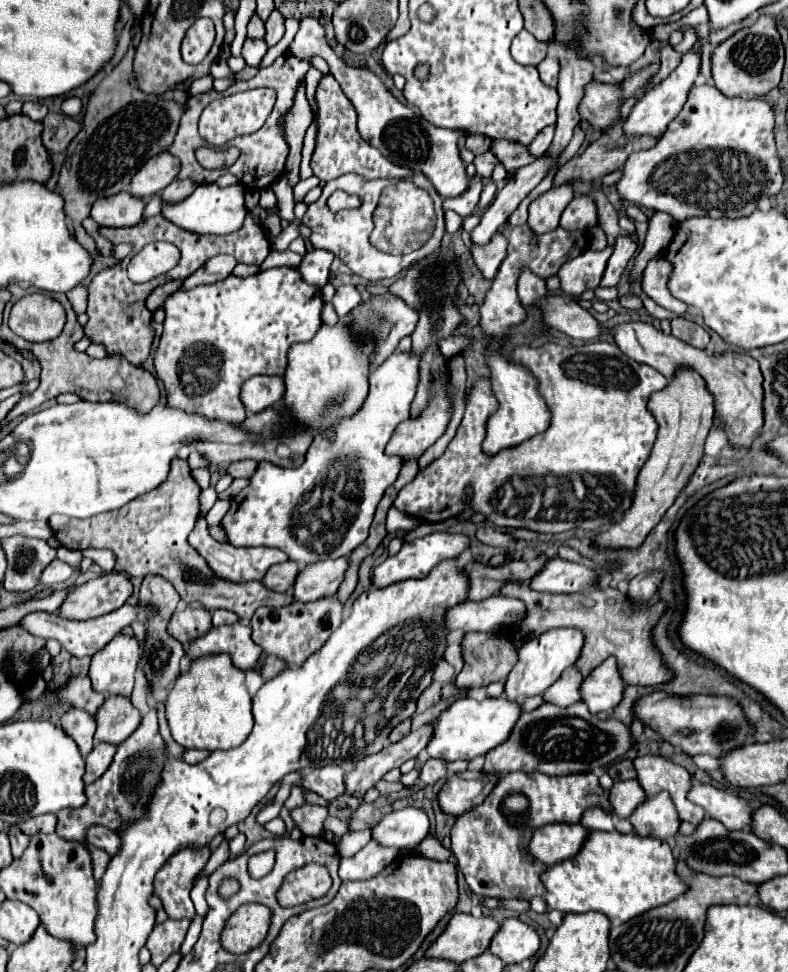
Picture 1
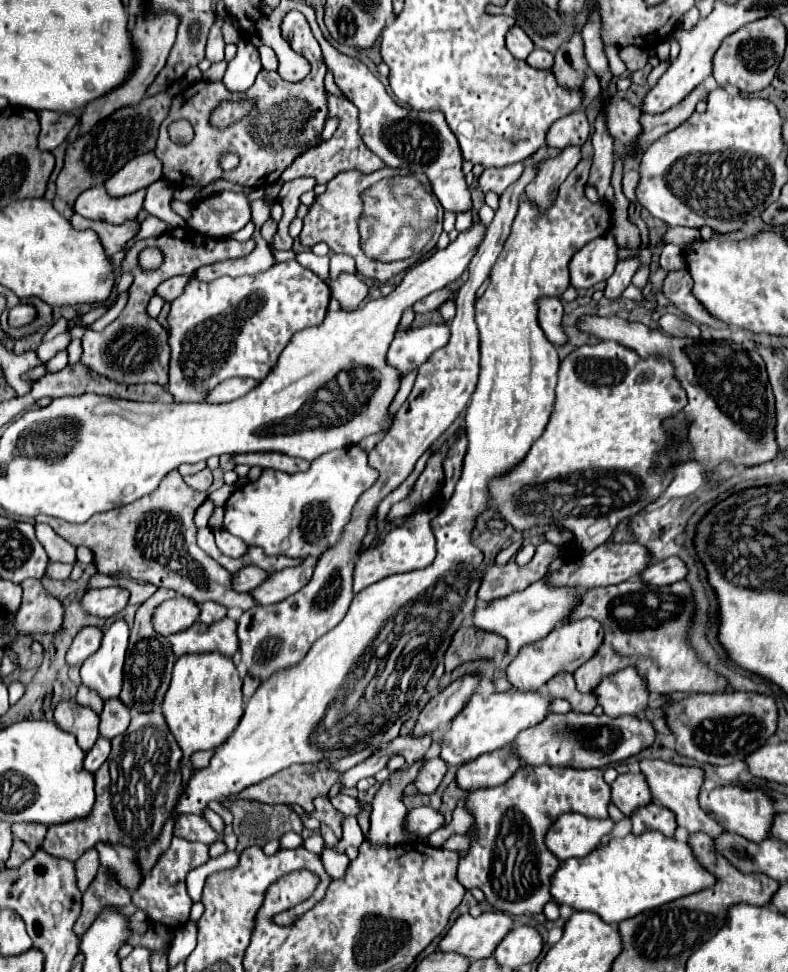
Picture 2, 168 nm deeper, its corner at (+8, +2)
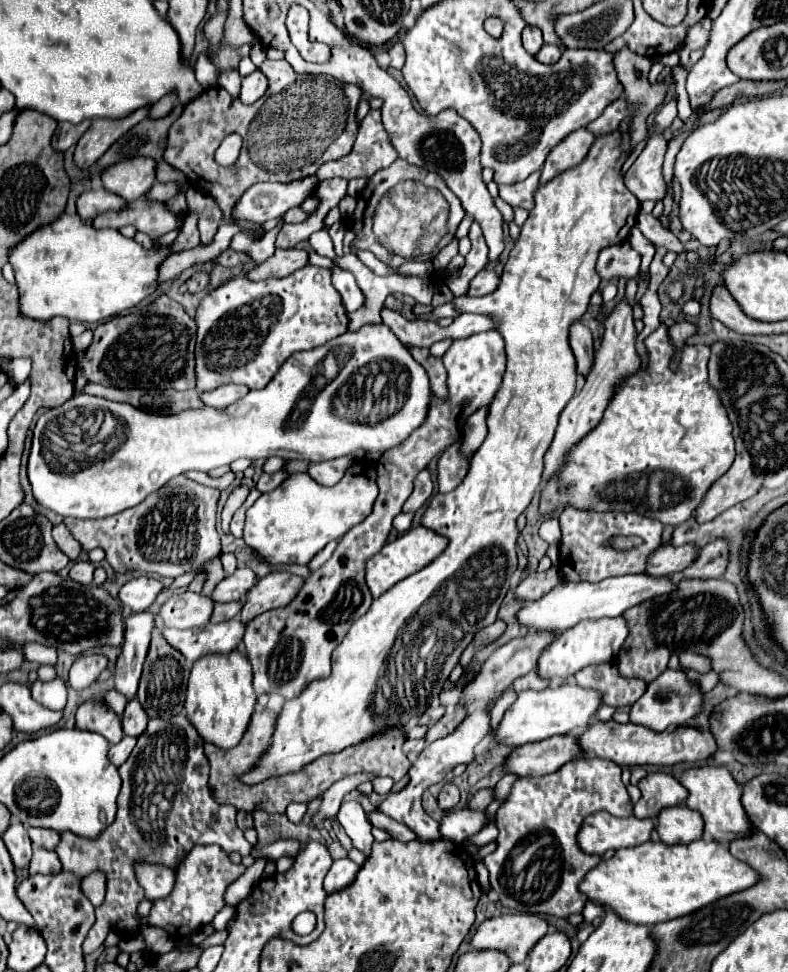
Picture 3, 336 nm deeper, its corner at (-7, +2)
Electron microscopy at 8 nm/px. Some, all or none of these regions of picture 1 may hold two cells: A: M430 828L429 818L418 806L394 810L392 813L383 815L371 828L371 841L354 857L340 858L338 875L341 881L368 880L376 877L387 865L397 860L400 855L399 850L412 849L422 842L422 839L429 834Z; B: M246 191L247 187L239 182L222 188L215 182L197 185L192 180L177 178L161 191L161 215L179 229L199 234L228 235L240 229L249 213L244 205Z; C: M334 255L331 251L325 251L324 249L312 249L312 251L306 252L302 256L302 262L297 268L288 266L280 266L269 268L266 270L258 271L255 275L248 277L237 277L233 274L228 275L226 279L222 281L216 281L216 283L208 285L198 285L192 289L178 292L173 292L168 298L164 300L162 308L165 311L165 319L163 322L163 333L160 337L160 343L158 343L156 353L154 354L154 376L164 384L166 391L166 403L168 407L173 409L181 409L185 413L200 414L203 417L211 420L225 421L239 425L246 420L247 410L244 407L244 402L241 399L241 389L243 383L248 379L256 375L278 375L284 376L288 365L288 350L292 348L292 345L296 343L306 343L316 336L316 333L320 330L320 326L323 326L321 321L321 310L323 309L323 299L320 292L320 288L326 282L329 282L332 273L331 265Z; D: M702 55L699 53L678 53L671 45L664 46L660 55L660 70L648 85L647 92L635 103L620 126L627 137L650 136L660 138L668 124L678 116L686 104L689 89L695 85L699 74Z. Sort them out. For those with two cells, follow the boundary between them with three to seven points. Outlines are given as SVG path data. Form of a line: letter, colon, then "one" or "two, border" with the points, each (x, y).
A: two, border (371, 840), (373, 839), (385, 847), (399, 849)
B: two, border (197, 185), (190, 194), (175, 202), (163, 200)
C: two, border (297, 267), (300, 276), (308, 284), (319, 288)
D: two, border (684, 54), (669, 73), (647, 90)

